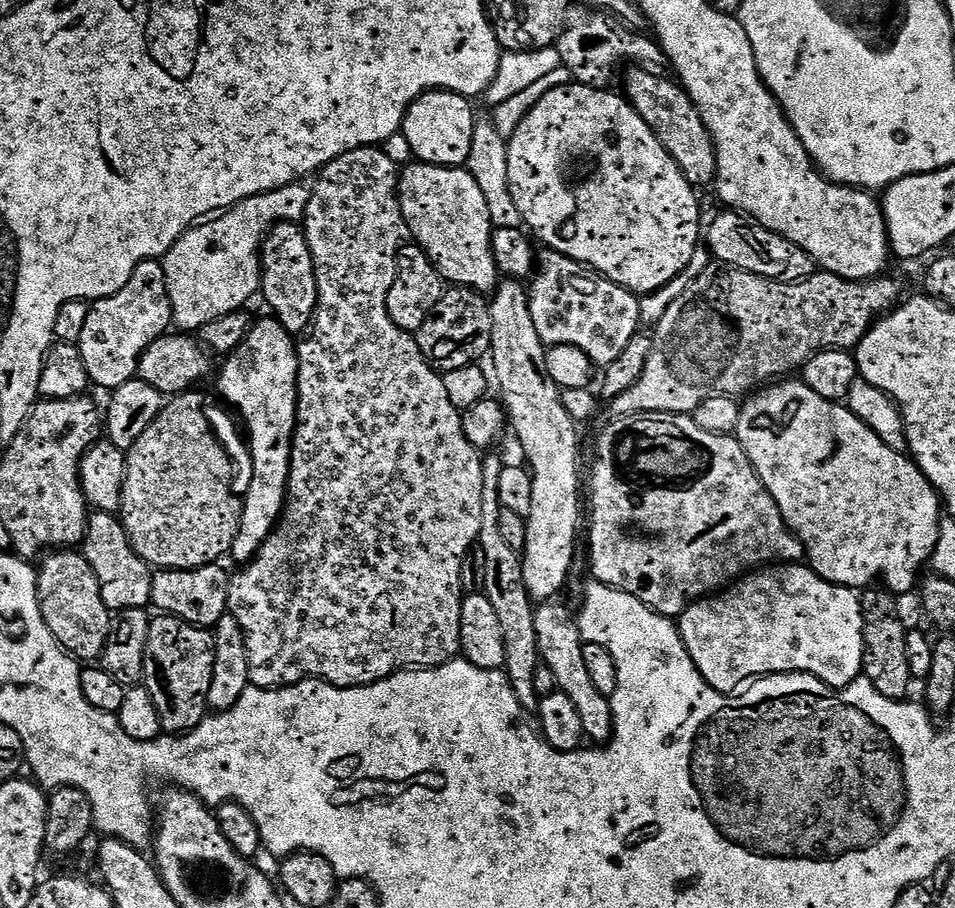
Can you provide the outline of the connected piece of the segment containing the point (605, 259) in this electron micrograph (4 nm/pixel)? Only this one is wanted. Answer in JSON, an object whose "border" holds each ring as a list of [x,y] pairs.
{"border":[[[575,82],[550,90],[550,94],[543,96],[528,111],[528,117],[516,127],[515,135],[511,137],[509,147],[511,185],[514,187],[519,206],[524,214],[524,223],[531,229],[535,239],[541,245],[543,245],[542,243],[549,244],[552,247],[549,249],[553,253],[577,260],[580,265],[600,273],[615,284],[621,284],[623,288],[629,288],[631,292],[651,294],[657,292],[659,288],[665,288],[671,280],[675,280],[676,277],[685,275],[689,271],[688,263],[695,258],[696,247],[702,244],[700,204],[696,201],[697,189],[684,176],[683,170],[676,164],[676,159],[664,149],[664,144],[656,135],[656,130],[636,113],[636,109],[623,95],[620,96],[615,96],[612,90],[591,88]]]}

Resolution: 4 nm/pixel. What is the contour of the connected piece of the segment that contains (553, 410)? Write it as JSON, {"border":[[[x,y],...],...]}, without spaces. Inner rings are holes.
{"border":[[[505,279],[495,289],[490,303],[494,318],[490,353],[490,360],[496,363],[494,380],[500,383],[499,395],[510,415],[511,425],[513,422],[516,426],[534,482],[534,506],[526,518],[528,541],[522,553],[526,586],[533,601],[552,602],[559,597],[556,595],[563,590],[572,572],[576,539],[582,536],[578,421],[570,418],[562,390],[548,369],[550,352],[534,324],[529,289],[519,280]]]}

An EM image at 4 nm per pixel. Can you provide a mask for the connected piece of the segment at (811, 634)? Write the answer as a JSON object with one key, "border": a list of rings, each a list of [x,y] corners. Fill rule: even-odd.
{"border":[[[804,562],[764,566],[759,570],[749,572],[747,576],[735,581],[731,586],[713,595],[705,596],[703,600],[698,600],[695,604],[691,604],[679,616],[678,627],[682,642],[686,646],[690,658],[698,666],[702,678],[718,693],[732,694],[737,690],[743,689],[749,682],[755,682],[765,676],[775,676],[785,672],[802,672],[809,676],[817,676],[821,682],[830,685],[831,688],[846,688],[849,684],[853,684],[854,681],[861,679],[862,673],[865,671],[866,617],[864,618],[864,604],[860,601],[860,596],[861,593],[859,591],[851,588],[843,588],[841,584],[826,582],[826,578],[822,578],[811,566]]]}

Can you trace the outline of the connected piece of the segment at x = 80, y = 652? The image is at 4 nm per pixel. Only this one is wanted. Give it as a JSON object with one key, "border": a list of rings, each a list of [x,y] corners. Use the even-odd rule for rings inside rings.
{"border":[[[56,550],[38,564],[36,586],[40,590],[40,609],[44,621],[64,651],[80,662],[96,662],[112,637],[113,613],[102,600],[102,590],[90,562],[76,550]]]}

